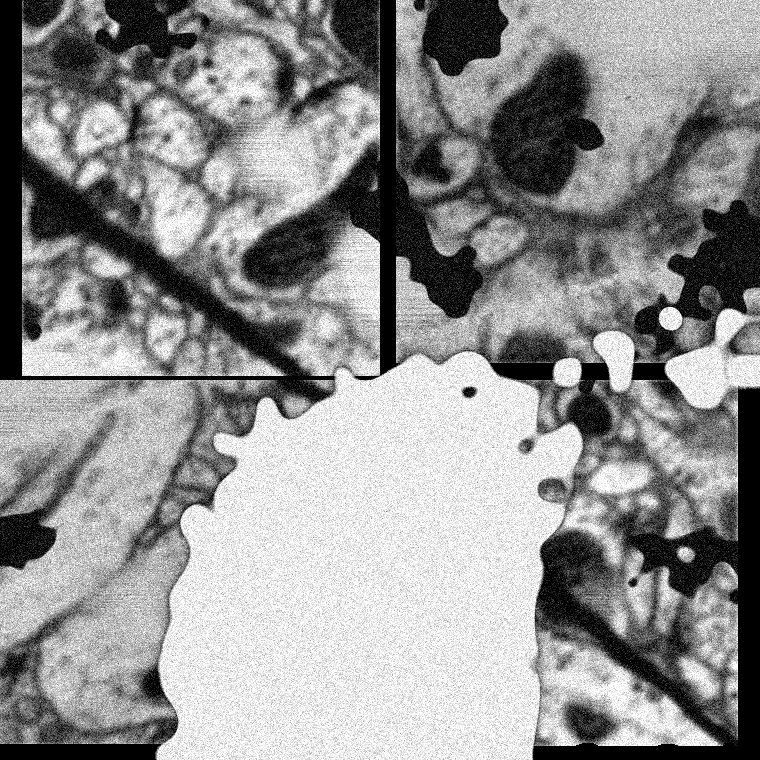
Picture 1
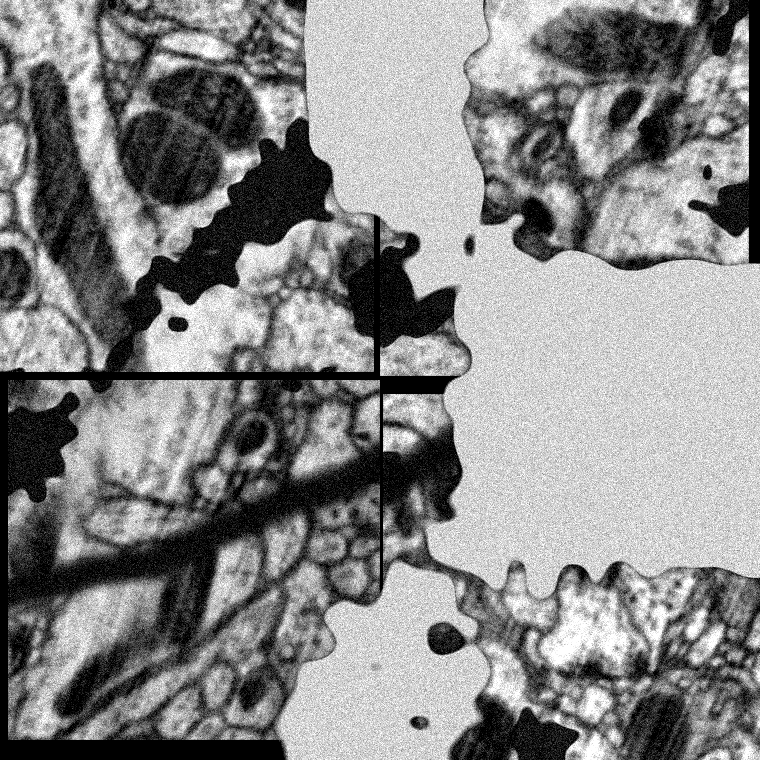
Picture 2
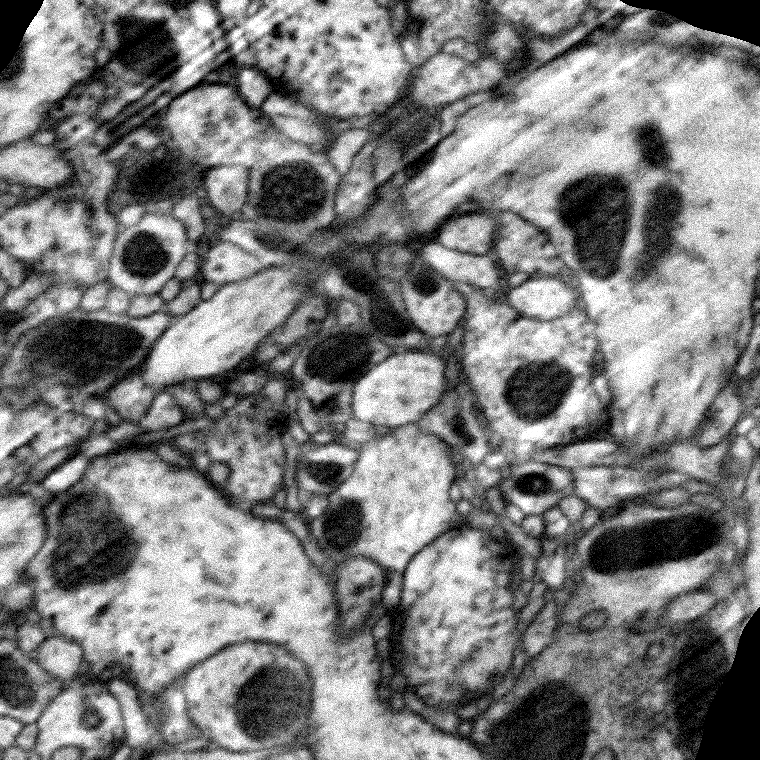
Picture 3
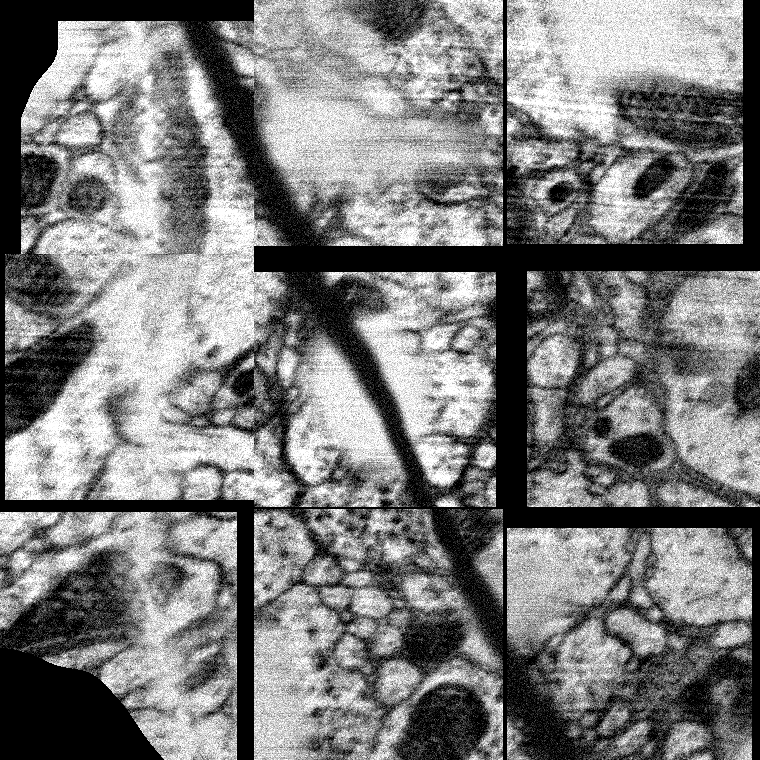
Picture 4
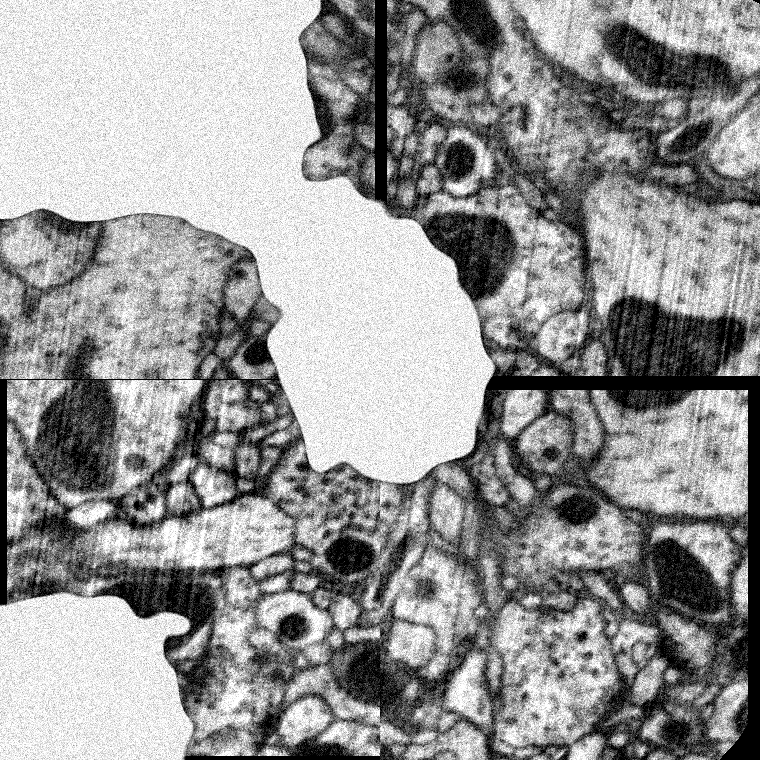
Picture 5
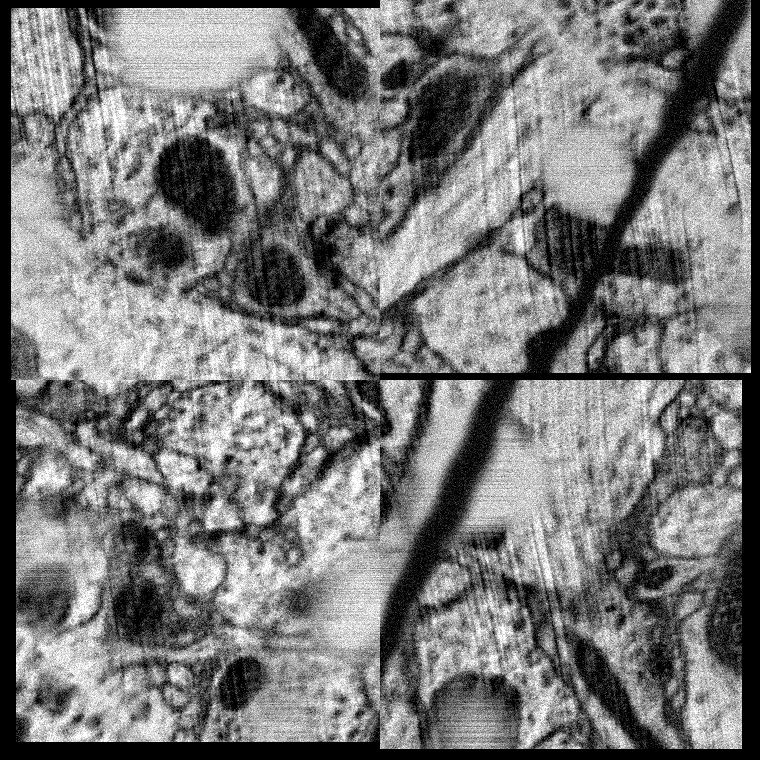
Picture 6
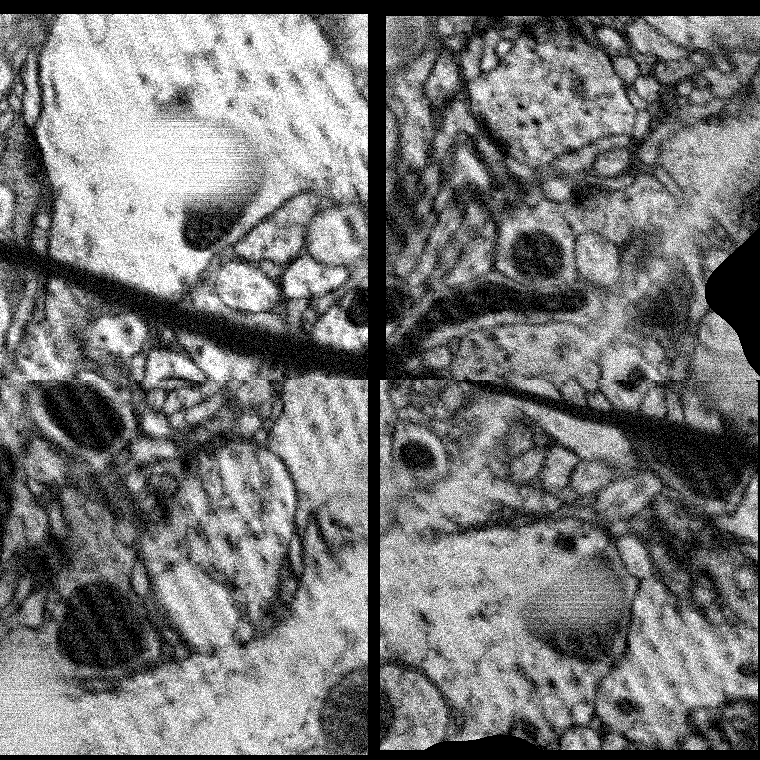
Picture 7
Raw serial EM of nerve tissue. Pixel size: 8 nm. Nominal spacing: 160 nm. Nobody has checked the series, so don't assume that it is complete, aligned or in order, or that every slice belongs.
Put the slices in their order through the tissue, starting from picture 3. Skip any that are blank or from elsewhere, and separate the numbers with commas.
3, 7, 5, 6, 1, 2, 4

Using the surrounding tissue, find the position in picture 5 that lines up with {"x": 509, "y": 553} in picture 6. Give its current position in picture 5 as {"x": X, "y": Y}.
{"x": 624, "y": 286}

